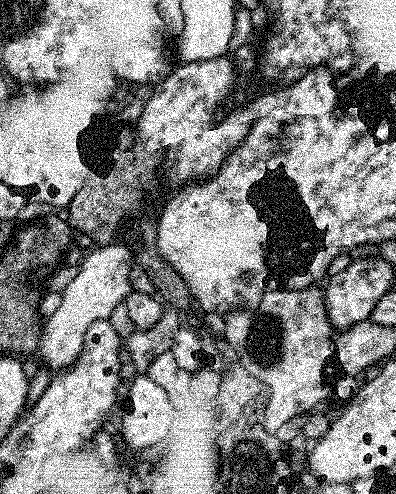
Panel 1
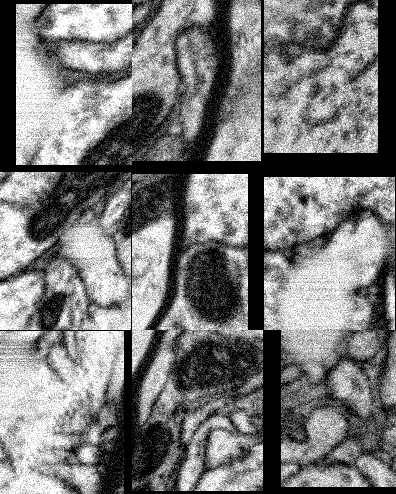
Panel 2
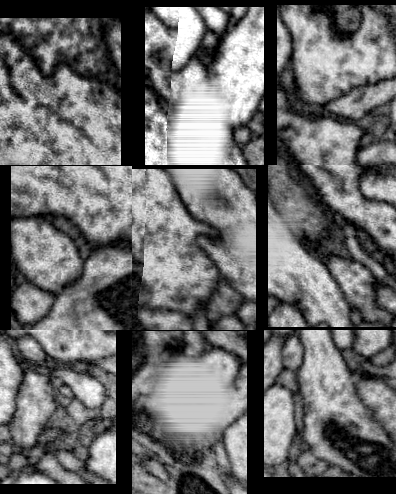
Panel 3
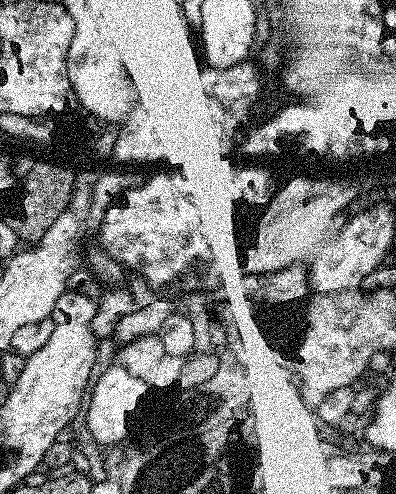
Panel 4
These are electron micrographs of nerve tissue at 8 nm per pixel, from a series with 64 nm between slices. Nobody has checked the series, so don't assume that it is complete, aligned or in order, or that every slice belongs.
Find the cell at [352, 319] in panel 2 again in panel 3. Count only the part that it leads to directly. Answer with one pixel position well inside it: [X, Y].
[29, 304]

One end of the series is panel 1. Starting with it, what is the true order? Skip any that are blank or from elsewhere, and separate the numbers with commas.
1, 4, 3, 2

